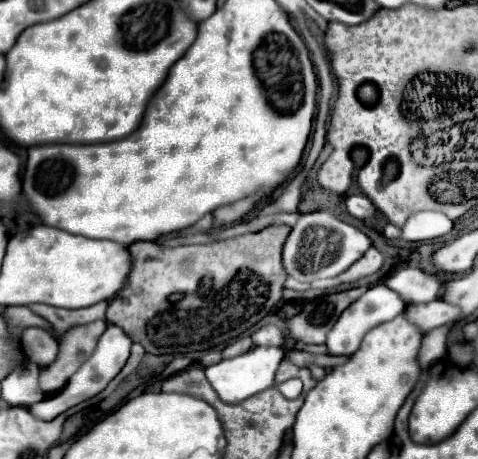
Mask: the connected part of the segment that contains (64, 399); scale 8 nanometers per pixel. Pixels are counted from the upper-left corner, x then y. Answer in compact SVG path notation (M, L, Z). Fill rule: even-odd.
M108 325L108 329L104 331L104 335L98 339L98 343L96 343L92 355L90 355L90 357L80 365L80 369L70 377L70 381L64 385L64 389L60 389L58 393L48 395L48 397L44 397L42 401L30 405L28 411L30 411L34 417L42 419L42 421L52 421L54 417L58 417L58 415L64 413L66 409L70 409L70 407L74 407L74 405L78 405L78 403L82 403L82 401L86 401L86 399L92 399L94 395L98 395L100 391L104 391L106 385L120 373L120 369L124 367L124 363L126 363L126 359L128 359L128 355L130 355L130 345L132 345L132 339L130 339L120 327Z

